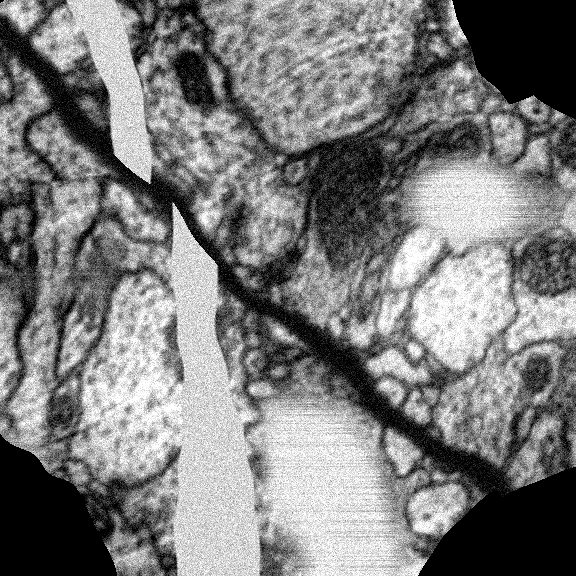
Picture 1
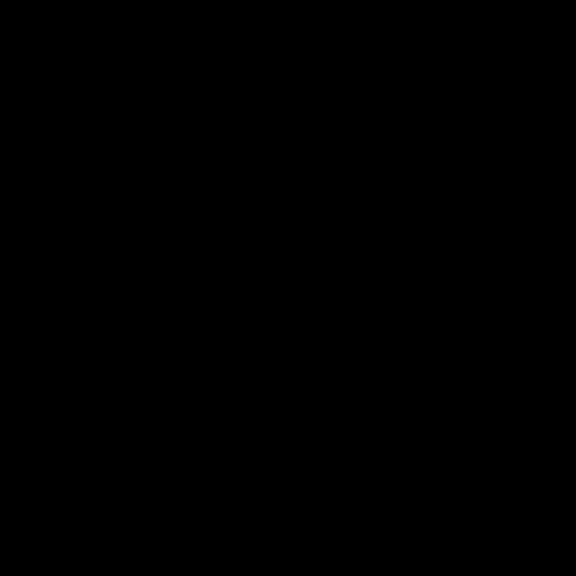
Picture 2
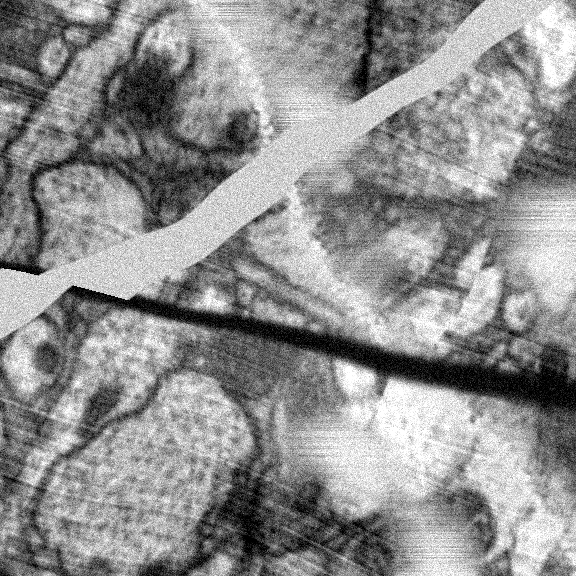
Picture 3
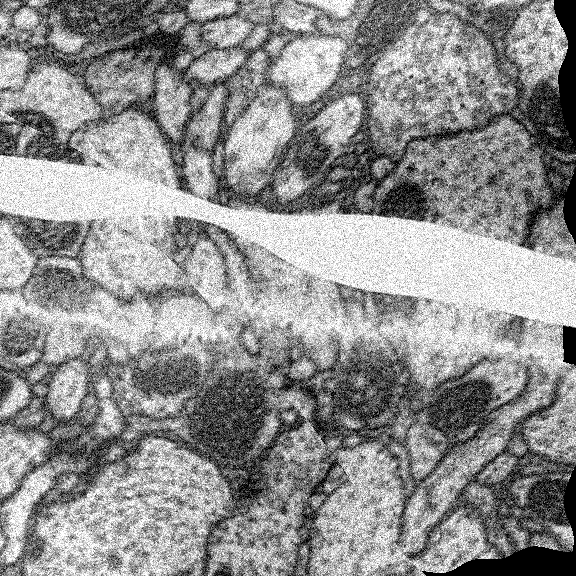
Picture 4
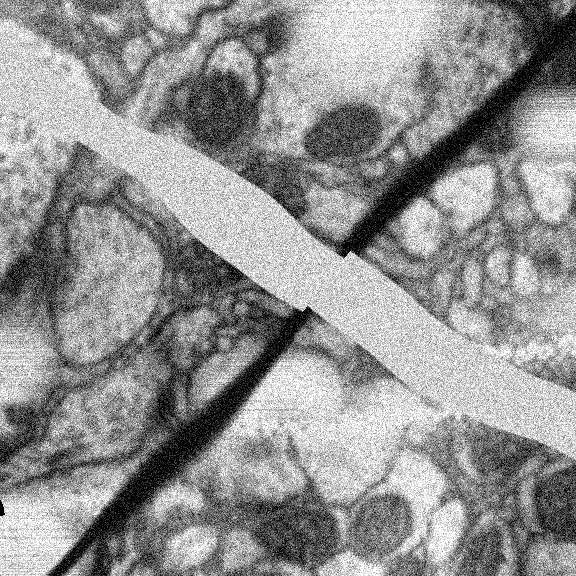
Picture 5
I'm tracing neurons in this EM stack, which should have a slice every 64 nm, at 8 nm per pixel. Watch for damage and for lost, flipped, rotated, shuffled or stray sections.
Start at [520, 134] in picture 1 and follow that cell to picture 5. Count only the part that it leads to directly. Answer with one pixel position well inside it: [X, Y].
[180, 552]

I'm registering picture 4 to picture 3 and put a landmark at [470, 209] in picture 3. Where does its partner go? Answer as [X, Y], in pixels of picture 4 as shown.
[363, 83]

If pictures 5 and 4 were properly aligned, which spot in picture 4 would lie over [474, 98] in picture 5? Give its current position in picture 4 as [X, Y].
[428, 92]

